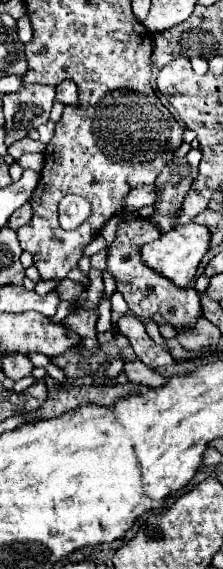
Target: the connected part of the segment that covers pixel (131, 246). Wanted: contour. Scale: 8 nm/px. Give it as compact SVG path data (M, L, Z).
M130 218L122 220L118 224L118 234L112 244L108 244L108 272L114 276L118 292L124 296L128 308L138 318L150 318L156 312L162 314L174 328L180 326L192 326L200 316L200 296L192 288L176 288L172 280L164 280L158 272L152 272L142 260L140 260L140 248L152 240L160 238L160 230L148 220L148 218Z

